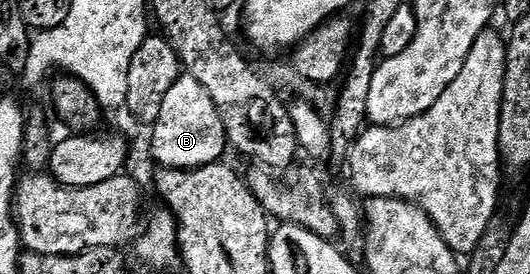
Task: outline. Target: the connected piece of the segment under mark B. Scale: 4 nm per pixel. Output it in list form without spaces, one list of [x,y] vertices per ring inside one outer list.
[[[183,73],[164,97],[163,109],[160,110],[151,131],[153,155],[161,167],[185,170],[205,167],[207,164],[220,162],[228,148],[228,139],[218,107],[207,89],[188,73]]]

